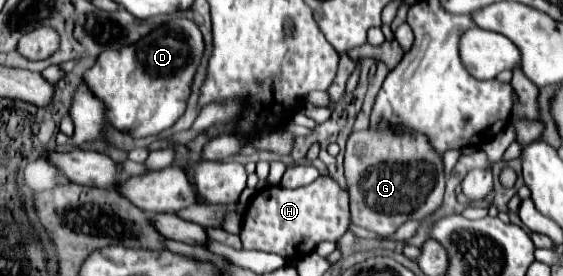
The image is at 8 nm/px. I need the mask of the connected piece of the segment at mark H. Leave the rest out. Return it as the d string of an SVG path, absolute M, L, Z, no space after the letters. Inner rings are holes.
M319 176L315 182L303 188L283 188L283 186L265 186L259 190L251 204L245 210L243 216L243 230L239 234L243 250L263 250L263 252L275 252L289 260L299 260L315 250L315 246L323 240L337 242L349 228L349 200L347 192L331 178L331 176Z

